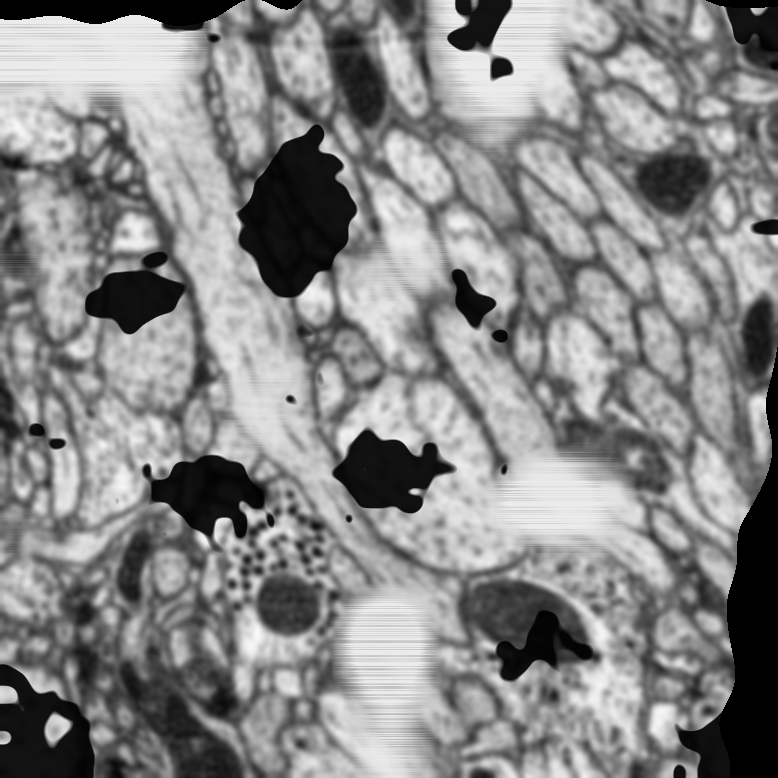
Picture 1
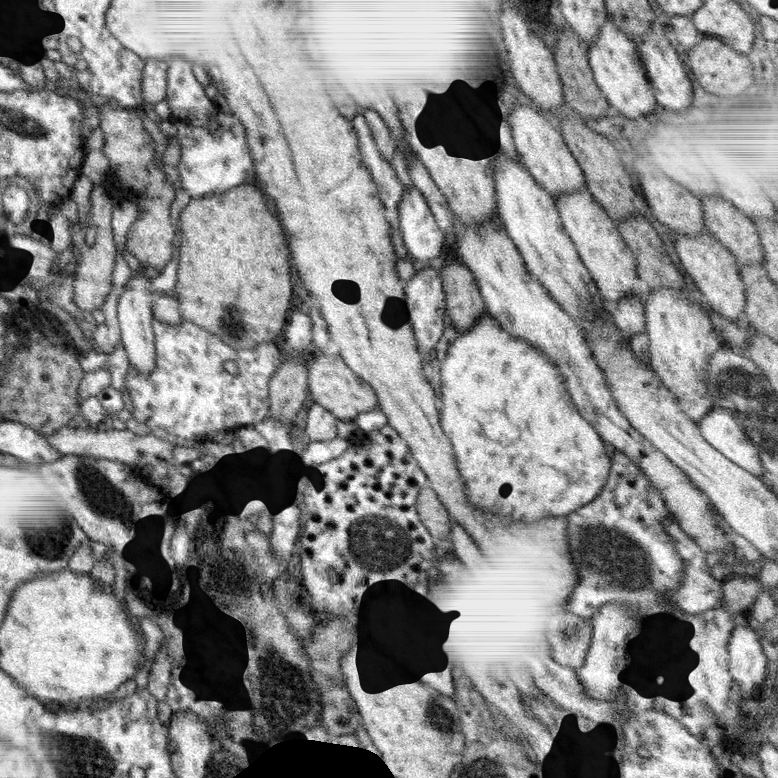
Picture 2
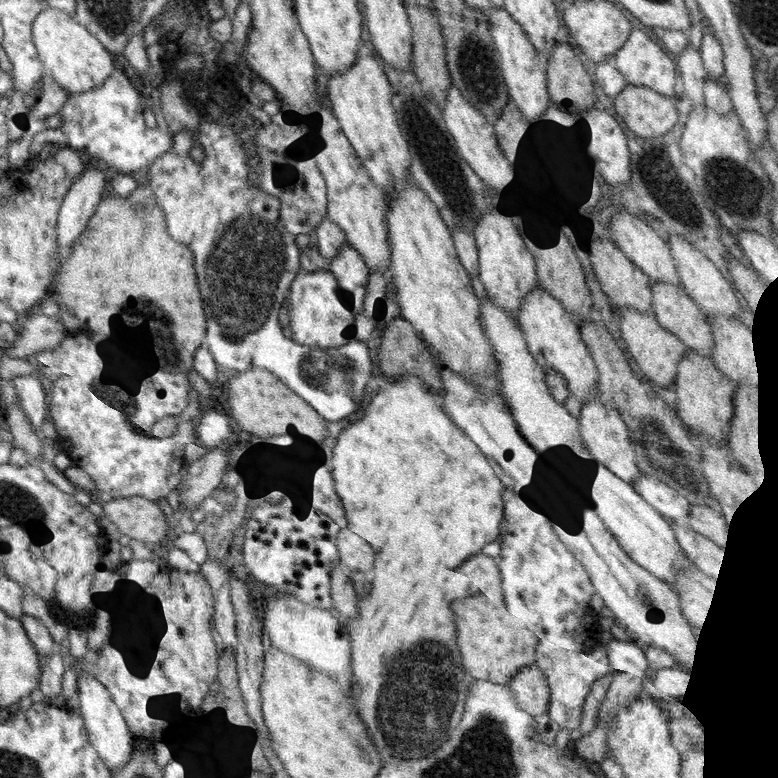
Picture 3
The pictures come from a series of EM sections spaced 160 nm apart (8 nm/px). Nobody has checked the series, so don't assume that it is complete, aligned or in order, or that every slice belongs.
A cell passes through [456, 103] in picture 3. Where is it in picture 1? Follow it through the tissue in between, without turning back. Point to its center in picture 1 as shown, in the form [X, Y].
[404, 73]

